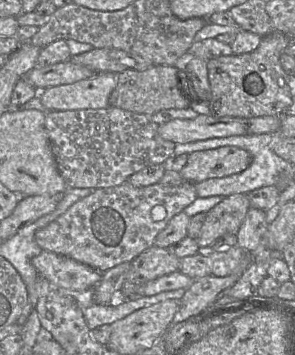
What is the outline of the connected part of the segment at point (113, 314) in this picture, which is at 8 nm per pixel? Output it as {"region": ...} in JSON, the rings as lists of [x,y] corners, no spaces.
{"region":[[[185,289],[172,290],[151,296],[143,296],[134,300],[125,301],[118,305],[98,305],[92,303],[83,309],[83,315],[88,328],[94,329],[105,324],[112,324],[120,320],[137,309],[147,307],[167,299],[180,300]]]}

